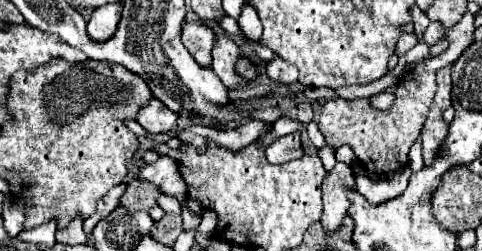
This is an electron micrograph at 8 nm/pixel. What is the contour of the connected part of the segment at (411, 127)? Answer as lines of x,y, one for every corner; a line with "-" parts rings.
424,59
406,65
404,71
408,75
398,75
396,85
386,89
394,95
394,103
384,111
370,107
368,99
326,99
326,103
322,105
318,129
326,137
328,145
332,149
338,149
342,145
352,147
356,159
370,175
382,175
406,167
408,151
422,131
424,119
428,117
428,107
436,93
436,73
428,73
424,69

